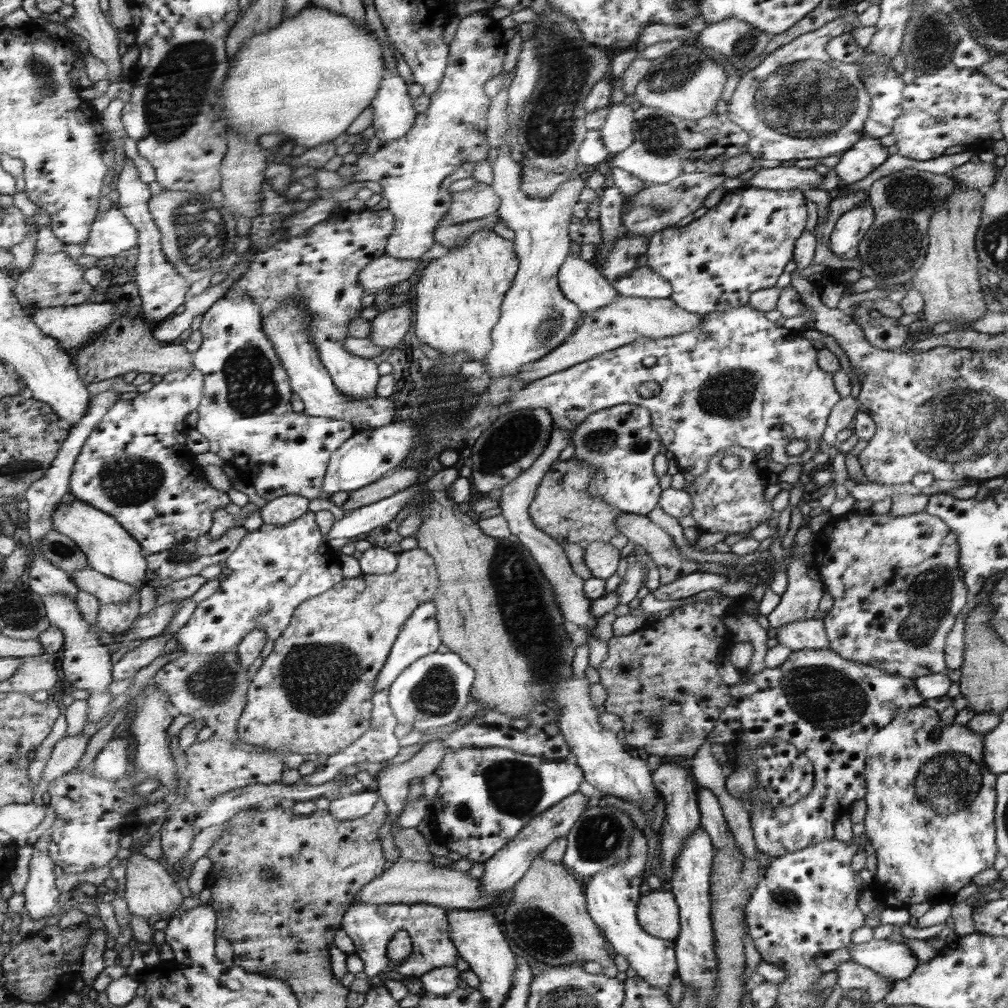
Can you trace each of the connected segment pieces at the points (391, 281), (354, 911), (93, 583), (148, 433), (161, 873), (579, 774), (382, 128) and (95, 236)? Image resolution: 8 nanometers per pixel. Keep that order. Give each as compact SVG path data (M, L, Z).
M383 255L373 260L360 275L365 294L376 294L404 281L413 280L420 270L422 260L406 260Z
M354 904L345 912L342 928L352 938L356 954L364 961L364 972L371 980L390 967L387 957L387 946L390 939L398 932L405 930L413 943L413 952L397 972L407 977L419 978L430 970L452 966L456 967L459 954L449 937L447 909L435 904Z
M88 566L82 570L75 570L69 577L80 590L96 596L101 604L120 604L138 594L131 584L106 576L105 573Z
M195 367L165 374L164 379L149 391L114 403L91 431L73 466L69 493L115 517L141 544L146 554L168 550L174 544L207 533L212 526L214 510L230 502L227 493L215 490L206 482L203 467L196 468L190 458L196 454L186 450L186 432L191 428L186 428L184 418L200 406L204 394L204 373Z
M133 852L126 863L126 884L124 900L132 915L150 918L150 916L175 916L178 914L178 906L182 904L184 896L174 878L168 873L168 870L158 860L150 859L140 852Z
M460 748L447 750L442 764L433 772L440 776L442 785L434 796L432 814L439 841L463 857L485 863L516 838L534 819L534 816L552 808L575 792L580 792L585 773L573 759L548 761L543 757L527 756L508 748Z
M386 69L384 82L371 107L374 108L371 126L375 128L375 136L381 143L408 135L416 122L418 112L408 94L408 86L404 79L389 69Z
M110 208L94 220L88 242L83 246L84 255L98 259L117 257L139 243L140 234L136 226L120 209Z

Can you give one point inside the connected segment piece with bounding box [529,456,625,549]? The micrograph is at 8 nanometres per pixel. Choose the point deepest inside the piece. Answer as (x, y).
(563, 507)

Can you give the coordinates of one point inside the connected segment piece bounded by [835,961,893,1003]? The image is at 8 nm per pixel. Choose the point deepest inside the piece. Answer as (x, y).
(851, 975)

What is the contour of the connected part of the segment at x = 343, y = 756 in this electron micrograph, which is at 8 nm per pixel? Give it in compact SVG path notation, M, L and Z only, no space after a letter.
M376 690L374 696L372 696L372 713L370 730L364 733L358 740L355 740L351 746L344 748L337 754L332 754L325 764L324 771L318 773L314 771L308 776L302 776L302 783L312 786L318 786L324 783L328 783L339 774L338 770L343 769L351 765L366 765L368 763L382 763L383 761L389 761L393 759L400 752L399 739L394 735L394 729L397 726L397 720L389 706L388 702L388 690L382 690L378 692Z

